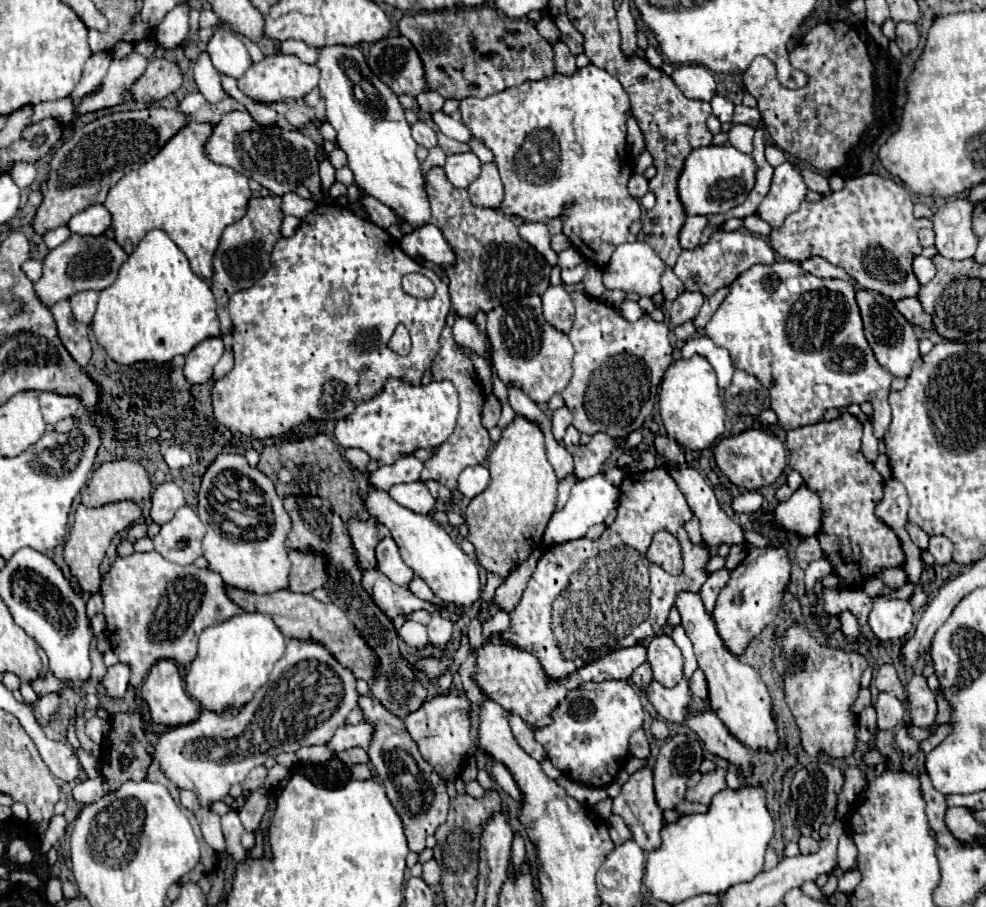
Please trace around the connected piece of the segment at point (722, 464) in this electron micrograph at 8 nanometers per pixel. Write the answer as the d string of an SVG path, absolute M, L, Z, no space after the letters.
M745 430L737 436L731 438L723 438L713 446L713 454L715 454L715 462L719 466L719 470L739 488L745 490L759 490L767 484L773 484L783 468L785 468L785 446L777 436L771 436L763 430Z

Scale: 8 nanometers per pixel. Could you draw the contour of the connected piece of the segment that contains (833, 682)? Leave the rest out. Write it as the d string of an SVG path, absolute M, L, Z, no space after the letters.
M793 624L779 638L779 644L783 646L785 656L791 656L795 652L805 656L805 666L785 676L785 700L801 730L801 742L805 752L811 756L819 752L827 752L835 758L851 756L857 740L855 716L851 716L849 706L859 694L859 678L867 668L867 660L853 650L837 650L821 644L801 624Z

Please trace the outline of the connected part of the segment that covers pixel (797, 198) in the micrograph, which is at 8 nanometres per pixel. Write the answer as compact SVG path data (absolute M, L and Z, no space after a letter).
M785 160L781 166L775 168L771 190L759 204L757 212L773 228L779 228L779 224L783 224L783 220L791 212L799 210L805 194L807 184L803 180L803 170L795 162Z

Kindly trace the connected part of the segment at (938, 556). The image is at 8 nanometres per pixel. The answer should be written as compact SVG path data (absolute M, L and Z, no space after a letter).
M931 536L929 538L929 548L927 548L937 564L947 564L951 562L951 552L953 552L953 542L945 536Z

